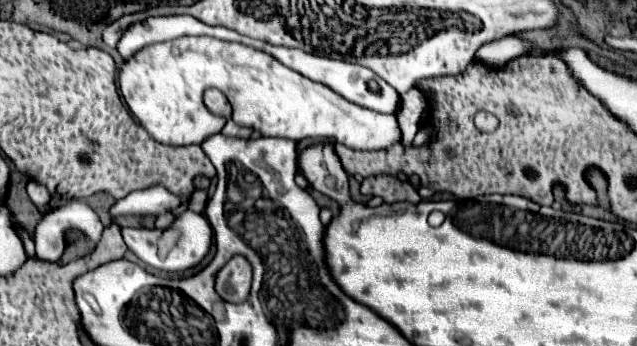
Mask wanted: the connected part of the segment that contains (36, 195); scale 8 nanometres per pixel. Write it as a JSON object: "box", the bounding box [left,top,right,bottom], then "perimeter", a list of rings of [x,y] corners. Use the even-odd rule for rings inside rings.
{"box":[27,181,49,207],"perimeter":[[[29,181],[29,183],[27,183],[27,193],[29,193],[31,201],[33,201],[37,207],[49,203],[49,191],[47,191],[45,187],[39,187],[39,183],[35,183],[35,181]]]}

